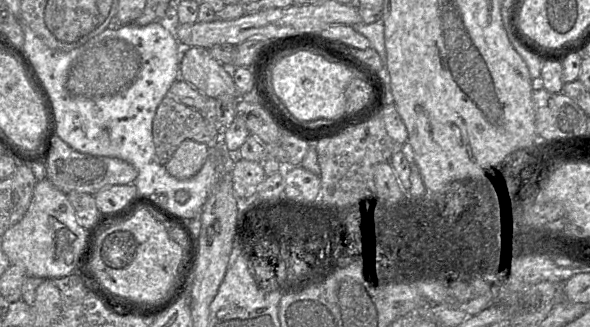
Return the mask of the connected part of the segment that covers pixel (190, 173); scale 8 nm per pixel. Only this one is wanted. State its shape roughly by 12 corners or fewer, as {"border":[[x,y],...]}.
{"border":[[184,140],[165,165],[178,180],[195,176],[211,149]]}

